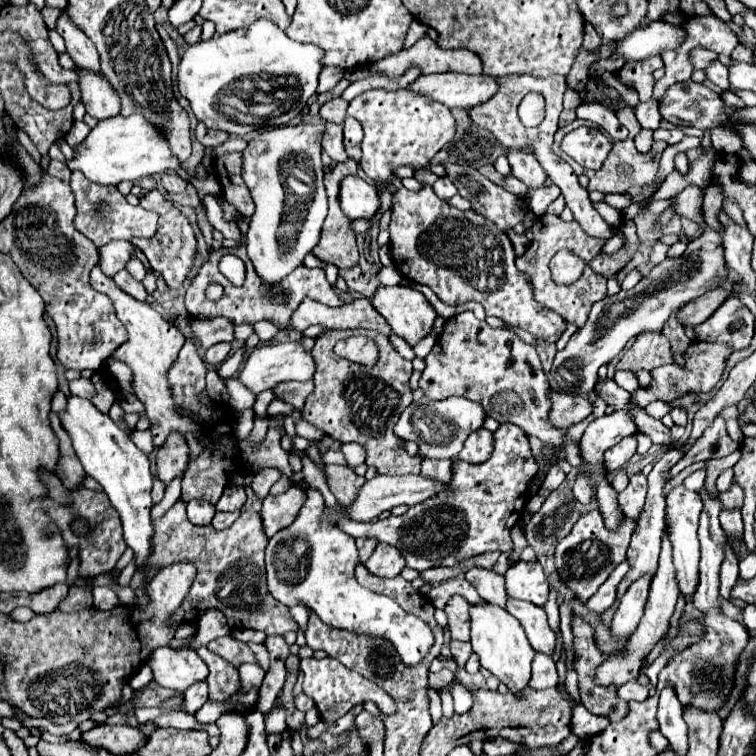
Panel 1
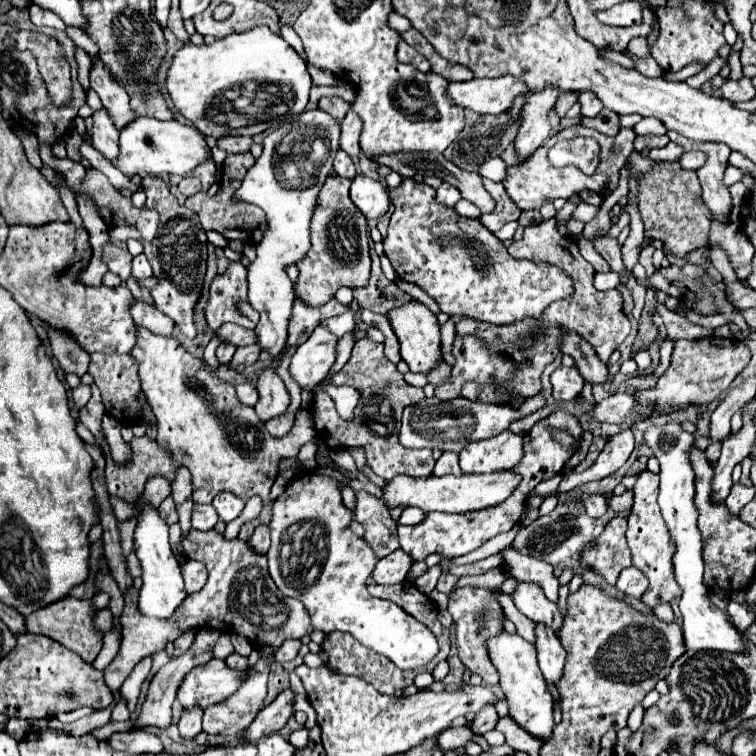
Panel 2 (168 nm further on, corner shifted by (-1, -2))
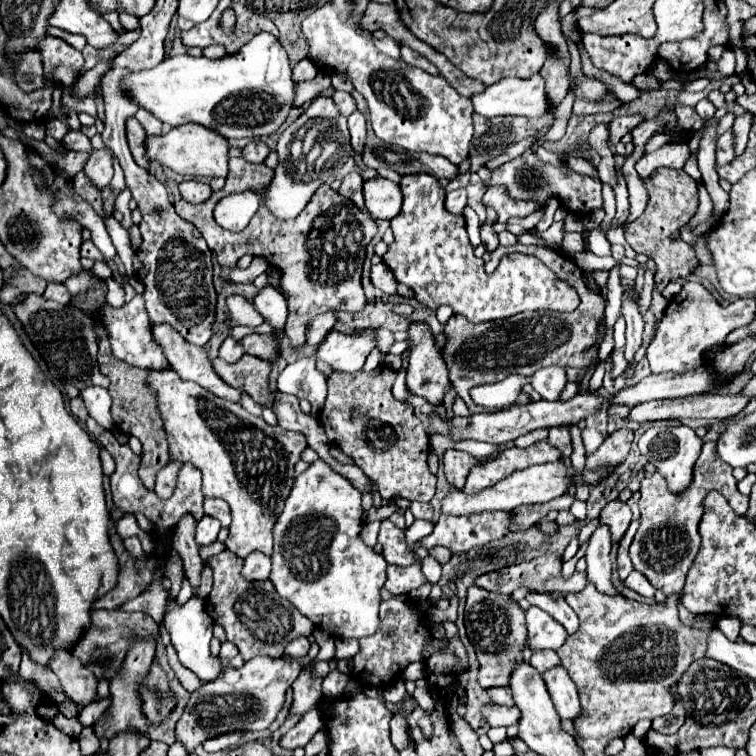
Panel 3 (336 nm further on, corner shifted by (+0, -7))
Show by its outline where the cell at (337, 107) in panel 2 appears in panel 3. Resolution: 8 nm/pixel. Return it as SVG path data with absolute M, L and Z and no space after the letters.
M334 92L332 100L334 100L334 106L340 110L342 116L350 116L356 110L356 102L348 92Z

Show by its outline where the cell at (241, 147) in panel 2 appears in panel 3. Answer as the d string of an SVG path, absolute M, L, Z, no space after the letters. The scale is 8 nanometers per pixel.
M252 140L250 144L246 144L242 148L242 158L248 160L248 162L254 162L254 164L260 164L268 156L268 152L270 150L268 150L268 146L262 140Z

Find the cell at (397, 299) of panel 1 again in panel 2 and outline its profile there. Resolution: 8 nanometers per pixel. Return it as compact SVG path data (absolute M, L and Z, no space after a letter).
M409 301L403 307L397 307L389 313L391 327L399 339L401 359L409 365L409 371L427 375L435 365L443 361L441 357L441 335L439 335L439 321L437 315L431 313L423 303Z

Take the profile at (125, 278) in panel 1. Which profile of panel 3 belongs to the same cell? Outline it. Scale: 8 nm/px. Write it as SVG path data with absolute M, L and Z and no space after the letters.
M152 324L152 336L160 344L166 360L182 380L198 382L224 400L240 400L240 392L228 386L212 368L204 348L186 342L170 324Z

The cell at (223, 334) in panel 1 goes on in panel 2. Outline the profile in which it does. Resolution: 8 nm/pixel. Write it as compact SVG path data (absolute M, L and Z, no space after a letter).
M225 323L221 329L217 329L217 335L219 335L223 341L229 341L229 343L233 343L233 345L237 345L237 347L257 343L255 331L243 329L243 327L235 325L235 323Z

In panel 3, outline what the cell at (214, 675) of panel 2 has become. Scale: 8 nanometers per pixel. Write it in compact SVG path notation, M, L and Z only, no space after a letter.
M258 656L242 668L222 668L216 680L204 682L190 694L182 718L176 724L176 738L192 752L198 744L228 730L264 730L268 728L284 704L284 694L300 674L302 664L286 658Z

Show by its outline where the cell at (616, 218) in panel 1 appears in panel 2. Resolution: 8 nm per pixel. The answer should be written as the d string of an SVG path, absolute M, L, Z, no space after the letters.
M579 203L579 205L573 209L571 219L577 219L577 221L587 223L587 221L591 221L591 219L597 215L597 211L599 211L599 207L595 207L595 205L589 205L589 203Z

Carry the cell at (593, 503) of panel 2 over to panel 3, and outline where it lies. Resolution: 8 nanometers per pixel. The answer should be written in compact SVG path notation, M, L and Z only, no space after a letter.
M598 524L598 528L592 532L590 540L588 540L588 548L586 548L586 564L588 564L588 570L586 570L586 576L588 580L600 588L602 592L606 594L618 594L618 590L612 586L610 582L610 544L612 544L612 538L610 538L610 528L606 528L606 524Z

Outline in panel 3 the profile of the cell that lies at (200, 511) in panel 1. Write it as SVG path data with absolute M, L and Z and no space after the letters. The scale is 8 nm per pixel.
M202 516L202 520L196 526L196 542L202 544L202 546L212 544L216 540L218 532L220 532L220 522L216 518Z

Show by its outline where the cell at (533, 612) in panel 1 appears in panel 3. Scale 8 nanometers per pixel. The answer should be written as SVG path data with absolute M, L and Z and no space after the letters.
M552 666L542 674L542 680L546 682L548 694L554 702L554 708L560 718L572 720L580 712L578 692L574 682L568 676L568 670L564 666Z

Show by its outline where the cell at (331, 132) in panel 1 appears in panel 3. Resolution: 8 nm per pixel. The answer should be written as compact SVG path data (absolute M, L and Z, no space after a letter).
M350 172L350 174L342 180L342 186L338 188L338 192L340 192L344 198L352 200L358 208L364 210L364 204L362 204L362 184L364 184L362 176L356 174L356 172Z

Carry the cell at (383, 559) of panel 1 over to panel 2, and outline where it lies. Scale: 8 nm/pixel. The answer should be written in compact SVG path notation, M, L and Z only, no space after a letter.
M397 549L395 553L379 559L379 563L377 563L375 571L373 571L373 579L379 585L403 583L411 565L413 565L413 559L403 549Z

